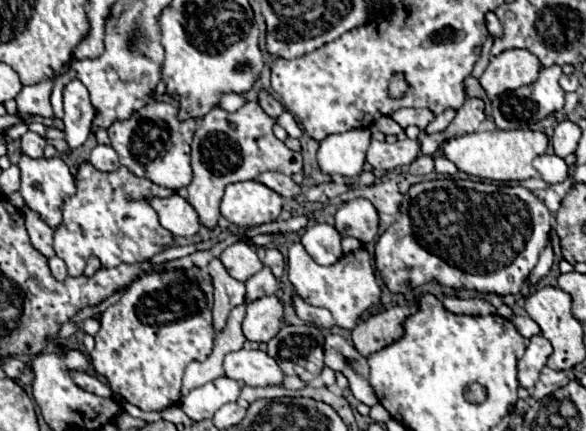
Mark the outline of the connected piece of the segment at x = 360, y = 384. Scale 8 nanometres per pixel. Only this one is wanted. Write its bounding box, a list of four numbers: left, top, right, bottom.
[324,335,378,405]

